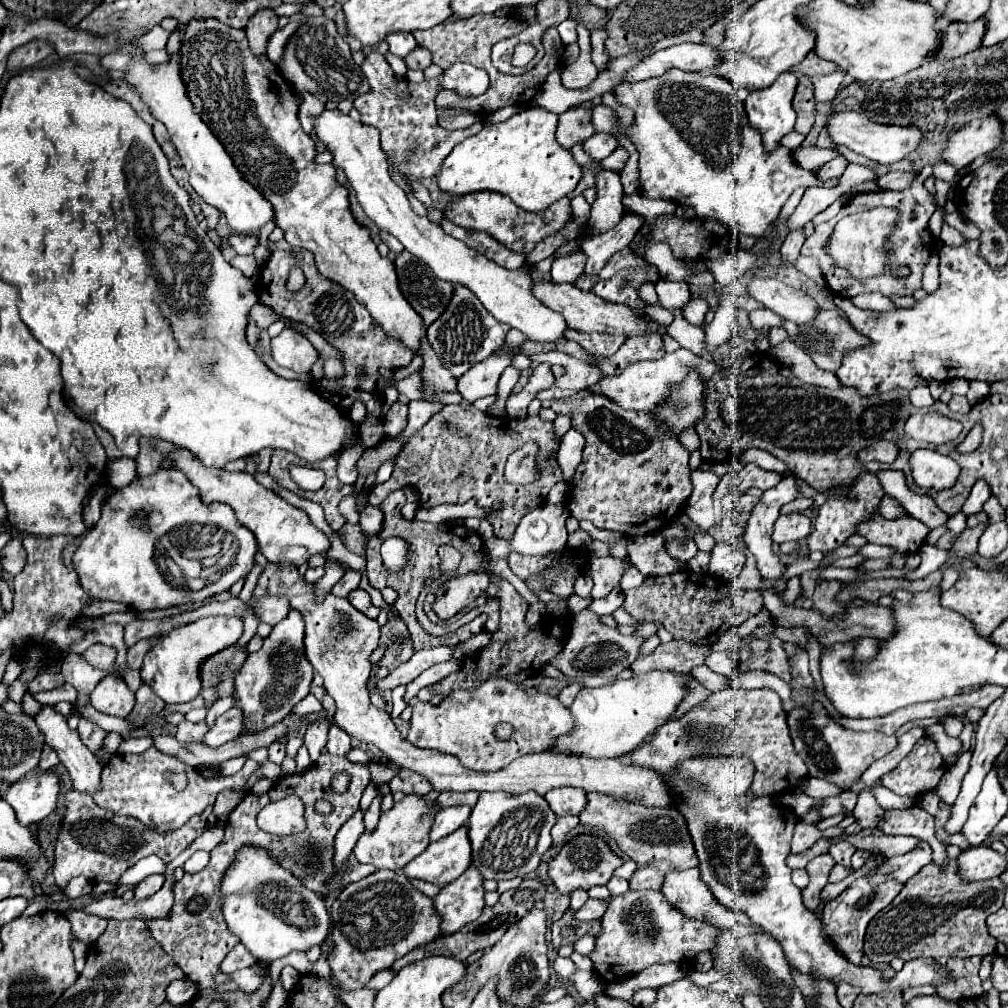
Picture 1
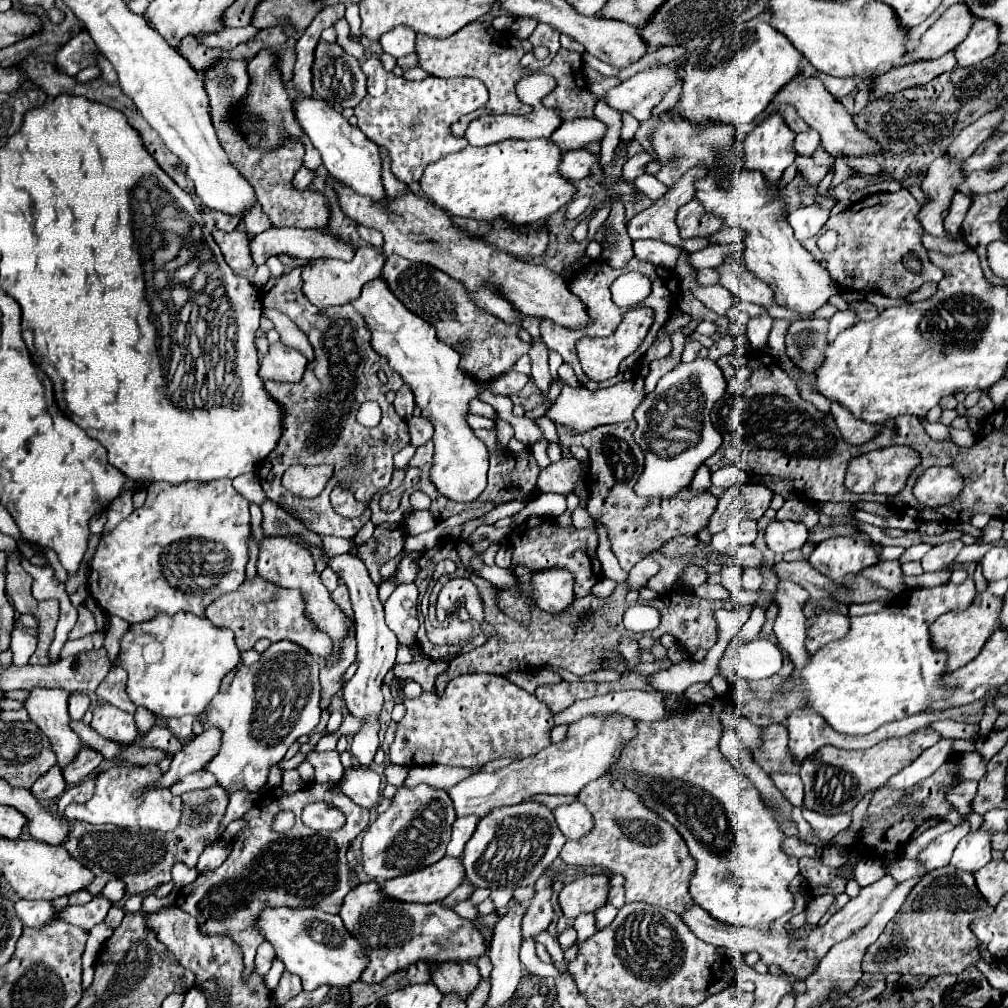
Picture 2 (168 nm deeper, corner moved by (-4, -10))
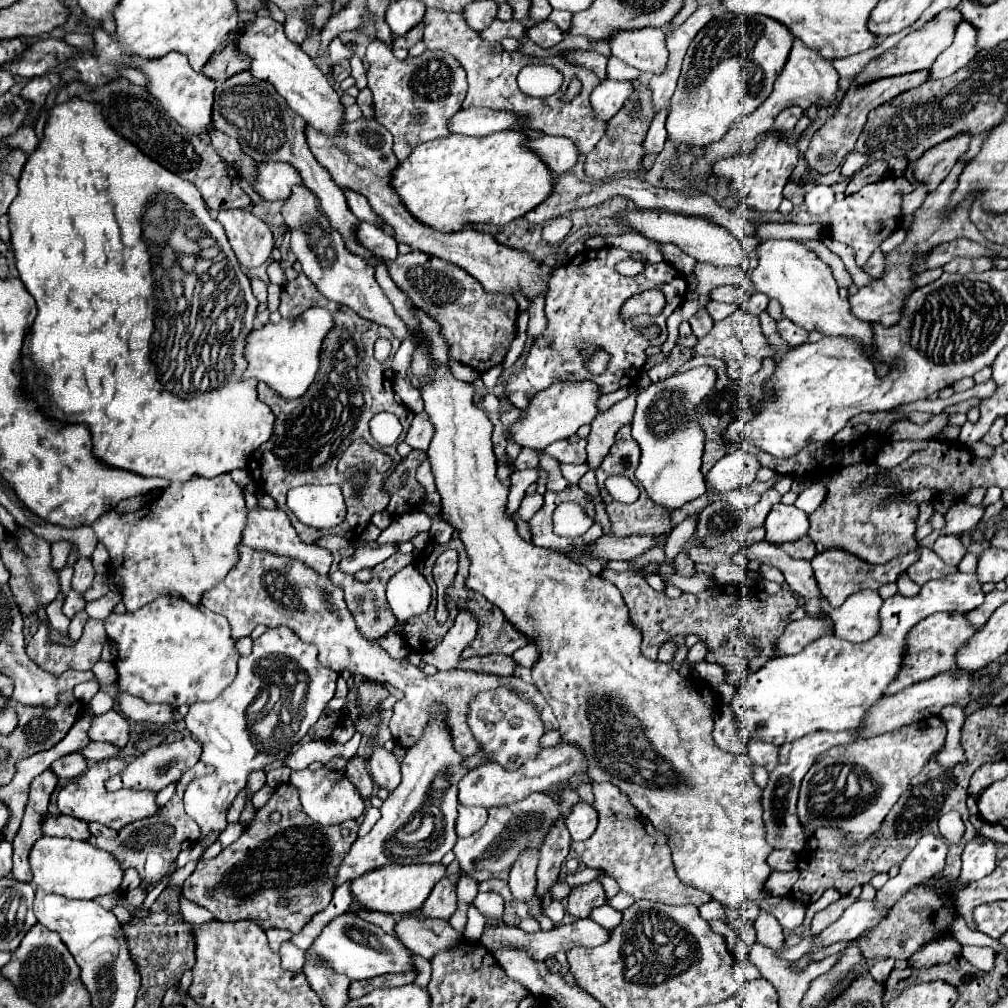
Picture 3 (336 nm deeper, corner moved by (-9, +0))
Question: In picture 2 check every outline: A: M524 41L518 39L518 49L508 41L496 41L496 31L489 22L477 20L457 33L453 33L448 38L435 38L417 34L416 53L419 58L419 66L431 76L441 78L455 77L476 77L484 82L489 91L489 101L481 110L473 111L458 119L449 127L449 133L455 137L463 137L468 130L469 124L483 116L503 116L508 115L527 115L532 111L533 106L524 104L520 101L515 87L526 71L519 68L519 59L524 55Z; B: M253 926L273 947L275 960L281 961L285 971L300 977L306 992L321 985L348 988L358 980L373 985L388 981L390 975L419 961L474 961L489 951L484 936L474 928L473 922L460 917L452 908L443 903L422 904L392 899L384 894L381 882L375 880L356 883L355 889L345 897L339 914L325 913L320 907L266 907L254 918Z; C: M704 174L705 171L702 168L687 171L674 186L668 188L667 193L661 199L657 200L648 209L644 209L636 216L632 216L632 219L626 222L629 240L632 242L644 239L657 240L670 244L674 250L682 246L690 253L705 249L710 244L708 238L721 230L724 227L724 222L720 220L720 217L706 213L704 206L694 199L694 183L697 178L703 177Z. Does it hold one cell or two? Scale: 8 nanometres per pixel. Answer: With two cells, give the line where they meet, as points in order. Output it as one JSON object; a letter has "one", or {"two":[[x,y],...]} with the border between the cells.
{"A":"one","B":{"two":[[339,914],[343,926],[362,947],[367,957],[368,962],[360,973],[359,980]]},"C":{"two":[[693,198],[677,211],[675,223],[678,234],[683,239],[694,236],[707,238]]}}

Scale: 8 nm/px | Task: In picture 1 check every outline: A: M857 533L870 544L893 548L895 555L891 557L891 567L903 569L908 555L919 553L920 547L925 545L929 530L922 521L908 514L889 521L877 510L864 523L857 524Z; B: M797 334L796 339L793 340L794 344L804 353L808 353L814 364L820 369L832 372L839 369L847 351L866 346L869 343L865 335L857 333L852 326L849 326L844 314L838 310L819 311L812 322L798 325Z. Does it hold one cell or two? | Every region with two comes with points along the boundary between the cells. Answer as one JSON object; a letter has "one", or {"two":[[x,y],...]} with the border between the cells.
{"A":"one","B":"one"}

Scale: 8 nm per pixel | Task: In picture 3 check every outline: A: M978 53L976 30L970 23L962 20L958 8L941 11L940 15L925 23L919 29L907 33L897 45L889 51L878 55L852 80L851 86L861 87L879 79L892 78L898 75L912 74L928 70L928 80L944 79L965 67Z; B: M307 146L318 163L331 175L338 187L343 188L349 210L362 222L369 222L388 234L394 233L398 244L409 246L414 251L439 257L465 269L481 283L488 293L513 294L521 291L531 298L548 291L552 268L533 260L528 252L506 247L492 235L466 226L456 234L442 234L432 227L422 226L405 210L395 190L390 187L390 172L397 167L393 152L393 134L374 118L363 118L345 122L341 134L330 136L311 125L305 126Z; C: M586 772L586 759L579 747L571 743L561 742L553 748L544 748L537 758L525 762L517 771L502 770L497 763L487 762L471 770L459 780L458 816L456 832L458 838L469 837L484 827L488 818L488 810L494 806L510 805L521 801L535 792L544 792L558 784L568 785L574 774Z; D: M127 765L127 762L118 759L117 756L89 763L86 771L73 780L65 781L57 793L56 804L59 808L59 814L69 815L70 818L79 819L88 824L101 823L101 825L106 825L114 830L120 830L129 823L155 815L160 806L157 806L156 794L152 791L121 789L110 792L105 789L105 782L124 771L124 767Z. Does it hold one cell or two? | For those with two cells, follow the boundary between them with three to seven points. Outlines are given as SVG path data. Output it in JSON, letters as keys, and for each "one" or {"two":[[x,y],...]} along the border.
{"A":{"two":[[961,19],[953,30],[951,42],[934,59],[928,69]]},"B":{"two":[[343,188],[356,190],[361,194],[367,200],[370,208],[394,232]]},"C":{"two":[[459,804],[479,805],[488,809]]},"D":"one"}

